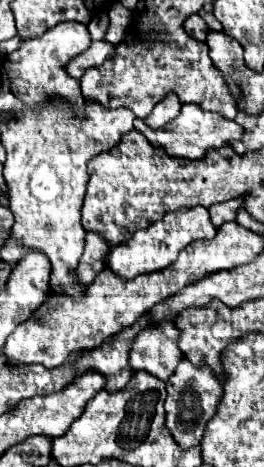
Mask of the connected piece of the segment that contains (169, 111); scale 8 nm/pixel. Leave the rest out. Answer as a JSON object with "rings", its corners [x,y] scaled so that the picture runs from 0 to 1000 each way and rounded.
{"rings":[[[648,197],[587,223],[580,240],[549,253],[549,266],[564,266],[564,274],[617,274],[625,266],[640,266],[640,257],[670,253],[670,240],[686,240],[686,214],[670,214],[670,206],[655,206]]]}

